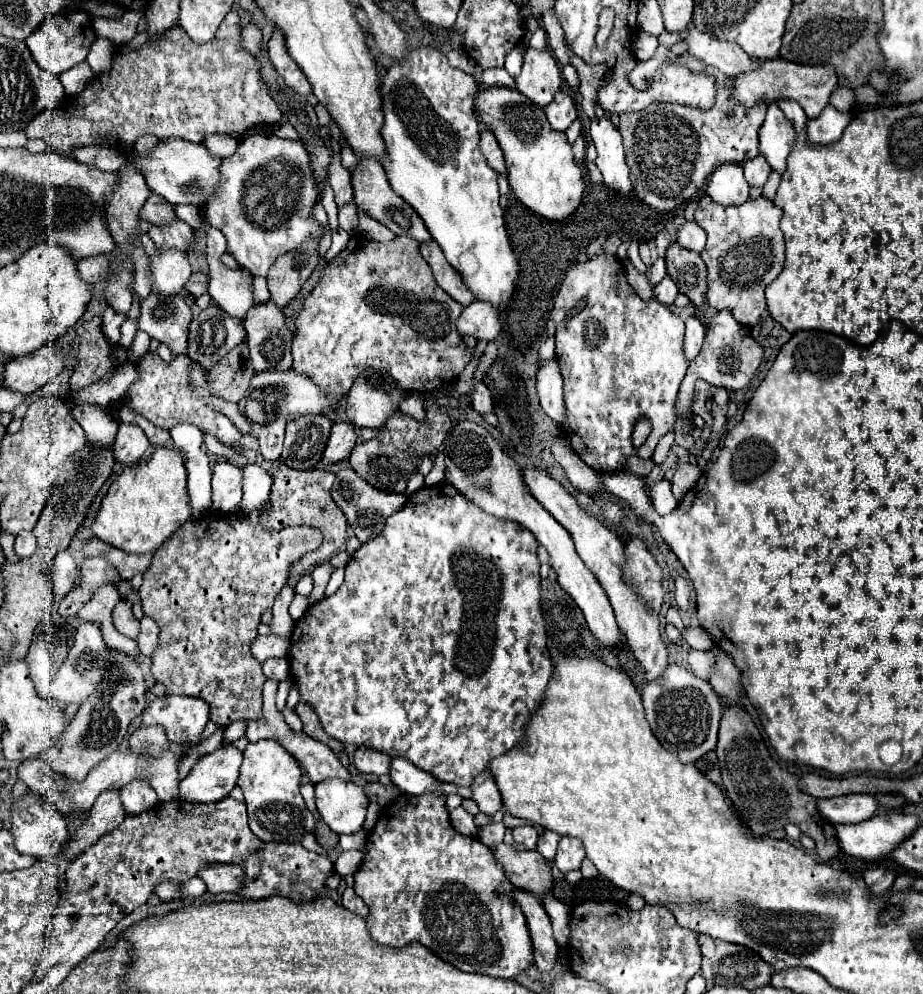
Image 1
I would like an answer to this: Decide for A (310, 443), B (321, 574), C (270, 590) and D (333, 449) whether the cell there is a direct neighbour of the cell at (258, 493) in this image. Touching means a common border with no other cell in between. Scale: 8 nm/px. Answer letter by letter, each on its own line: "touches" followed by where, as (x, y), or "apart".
A: apart
B: apart
C: touches (249, 512)
D: apart

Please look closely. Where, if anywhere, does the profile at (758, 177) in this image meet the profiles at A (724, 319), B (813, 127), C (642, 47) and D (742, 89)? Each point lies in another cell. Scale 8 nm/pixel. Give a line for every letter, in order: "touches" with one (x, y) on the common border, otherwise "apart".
A: apart
B: apart
C: apart
D: apart

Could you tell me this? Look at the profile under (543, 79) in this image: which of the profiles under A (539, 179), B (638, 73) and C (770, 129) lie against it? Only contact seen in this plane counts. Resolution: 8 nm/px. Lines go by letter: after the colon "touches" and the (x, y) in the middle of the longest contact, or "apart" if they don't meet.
A: touches (528, 98)
B: apart
C: apart

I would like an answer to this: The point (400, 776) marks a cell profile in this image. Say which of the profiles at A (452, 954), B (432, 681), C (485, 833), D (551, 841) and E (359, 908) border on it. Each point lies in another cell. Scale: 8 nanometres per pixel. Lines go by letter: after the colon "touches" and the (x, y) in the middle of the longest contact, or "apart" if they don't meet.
A: touches (425, 792)
B: touches (430, 773)
C: apart
D: apart
E: apart

